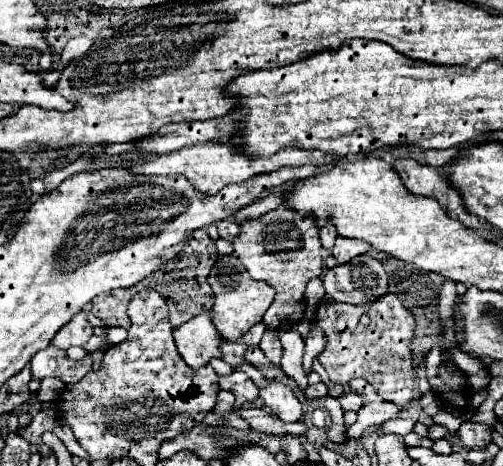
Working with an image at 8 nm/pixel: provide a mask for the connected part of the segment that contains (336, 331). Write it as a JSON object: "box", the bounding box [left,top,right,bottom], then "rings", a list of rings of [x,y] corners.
{"box":[315,293,415,409],"rings":[[[385,293],[373,303],[351,305],[325,301],[317,305],[315,325],[325,333],[325,347],[319,353],[319,363],[329,373],[335,385],[345,385],[355,377],[373,385],[383,401],[405,409],[415,395],[415,367],[411,345],[415,339],[415,317],[403,307],[395,293]]]}

